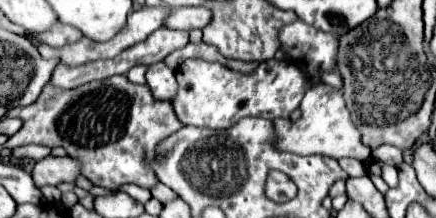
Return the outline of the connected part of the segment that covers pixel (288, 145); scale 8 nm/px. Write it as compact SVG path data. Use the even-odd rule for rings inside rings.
M321 83L319 87L311 87L301 101L301 119L299 121L273 121L277 131L277 147L283 151L291 151L297 155L327 155L333 159L353 157L367 161L371 157L369 145L363 143L359 127L353 123L341 91Z

